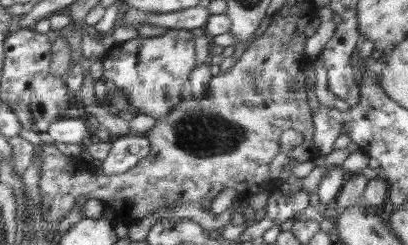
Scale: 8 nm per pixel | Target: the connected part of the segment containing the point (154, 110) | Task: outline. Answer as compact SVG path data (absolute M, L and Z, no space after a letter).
M172 28L165 35L138 36L116 44L103 57L104 78L113 80L121 88L139 114L162 119L168 117L189 95L188 85L195 62L194 31Z

